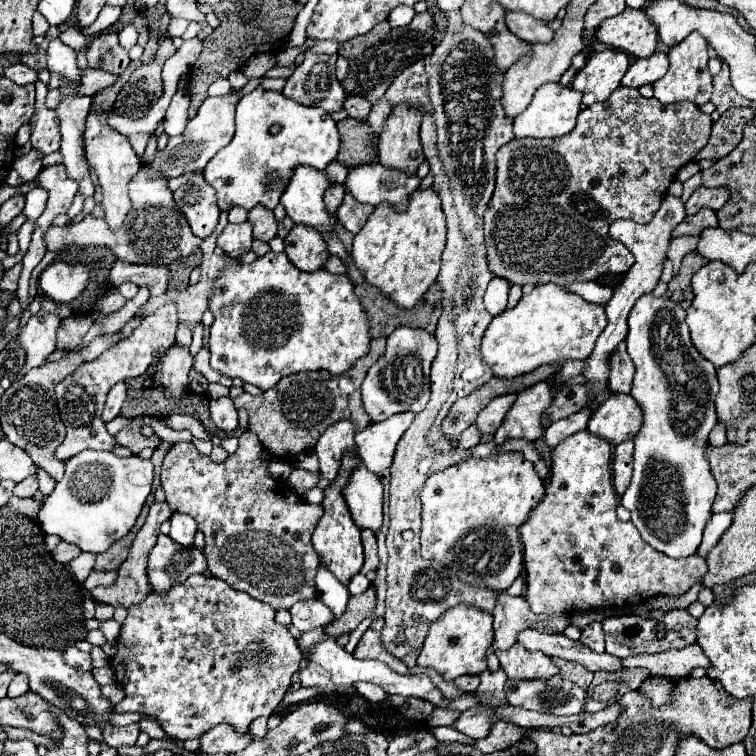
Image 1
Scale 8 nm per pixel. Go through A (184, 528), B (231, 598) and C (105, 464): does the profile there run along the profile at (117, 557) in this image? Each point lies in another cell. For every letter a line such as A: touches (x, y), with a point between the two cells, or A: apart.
A: apart
B: apart
C: touches (111, 545)

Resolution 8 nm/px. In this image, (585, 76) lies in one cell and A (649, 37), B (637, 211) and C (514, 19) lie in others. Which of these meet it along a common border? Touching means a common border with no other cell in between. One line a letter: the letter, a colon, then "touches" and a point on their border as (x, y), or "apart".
A: touches (622, 51)
B: touches (604, 99)
C: apart

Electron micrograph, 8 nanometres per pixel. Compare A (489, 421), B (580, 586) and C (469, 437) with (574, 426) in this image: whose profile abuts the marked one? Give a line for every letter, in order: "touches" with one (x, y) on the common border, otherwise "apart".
A: apart
B: touches (567, 438)
C: apart

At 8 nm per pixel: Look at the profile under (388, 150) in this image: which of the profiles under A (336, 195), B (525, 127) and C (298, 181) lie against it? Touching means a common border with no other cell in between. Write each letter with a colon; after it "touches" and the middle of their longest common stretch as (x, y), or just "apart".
A: apart
B: apart
C: apart

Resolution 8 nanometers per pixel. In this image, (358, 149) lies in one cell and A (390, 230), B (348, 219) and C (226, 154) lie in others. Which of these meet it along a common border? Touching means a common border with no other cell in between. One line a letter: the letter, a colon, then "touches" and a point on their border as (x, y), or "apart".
A: apart
B: apart
C: touches (339, 140)

